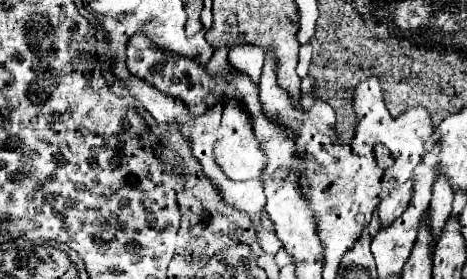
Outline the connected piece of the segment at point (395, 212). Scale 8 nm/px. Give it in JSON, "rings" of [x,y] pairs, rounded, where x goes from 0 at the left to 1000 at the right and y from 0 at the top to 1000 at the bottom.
{"rings":[[[837,642],[829,656],[829,706],[824,720],[812,728],[807,763],[816,785],[816,821],[837,806],[837,792],[846,792],[876,735],[880,706],[884,706],[884,642],[872,642],[863,656],[850,656],[846,642]]]}

